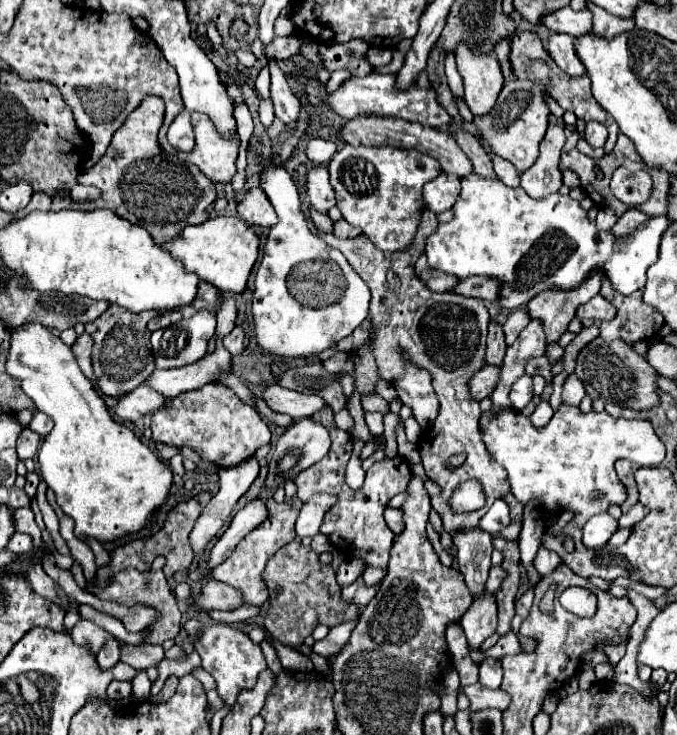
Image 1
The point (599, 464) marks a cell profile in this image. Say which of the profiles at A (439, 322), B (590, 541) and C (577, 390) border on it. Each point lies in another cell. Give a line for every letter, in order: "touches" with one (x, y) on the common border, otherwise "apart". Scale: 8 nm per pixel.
A: touches (498, 463)
B: touches (594, 515)
C: touches (570, 404)

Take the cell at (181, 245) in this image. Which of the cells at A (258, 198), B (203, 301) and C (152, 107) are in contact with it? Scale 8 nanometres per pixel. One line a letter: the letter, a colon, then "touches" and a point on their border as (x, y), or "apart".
A: touches (246, 222)
B: touches (211, 285)
C: touches (183, 229)

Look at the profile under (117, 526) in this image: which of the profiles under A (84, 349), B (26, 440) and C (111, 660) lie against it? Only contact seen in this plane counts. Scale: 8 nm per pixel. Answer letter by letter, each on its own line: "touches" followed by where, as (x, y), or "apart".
A: touches (81, 369)
B: touches (38, 449)
C: apart

